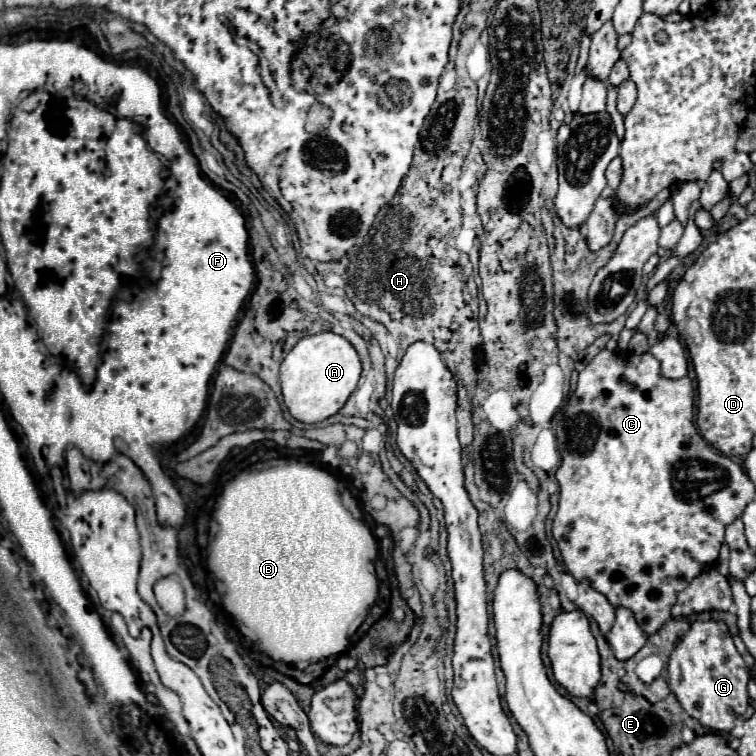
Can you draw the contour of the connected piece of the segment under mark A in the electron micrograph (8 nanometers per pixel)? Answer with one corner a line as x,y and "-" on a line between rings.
333,331
303,337
281,363
283,401
301,423
319,423
335,415
351,397
361,375
361,361
355,347

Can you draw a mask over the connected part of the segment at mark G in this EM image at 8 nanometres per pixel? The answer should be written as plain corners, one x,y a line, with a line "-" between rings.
693,621
687,633
677,639
669,663
669,687
679,699
681,707
695,719
699,719
705,727
727,733
735,727
737,715
743,715
749,707
749,669
745,659
739,655
733,637
729,633
729,627
725,621

